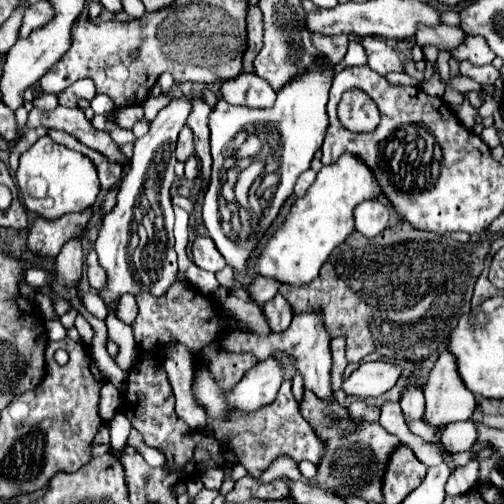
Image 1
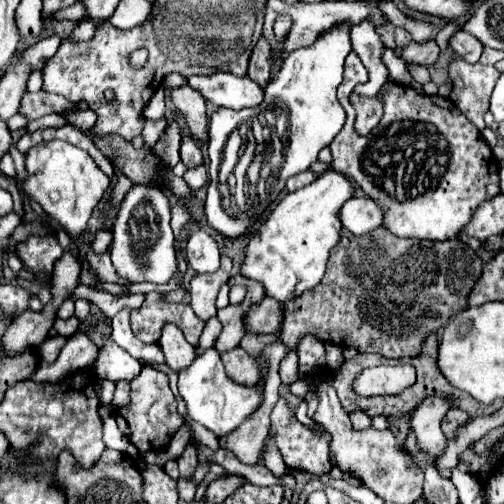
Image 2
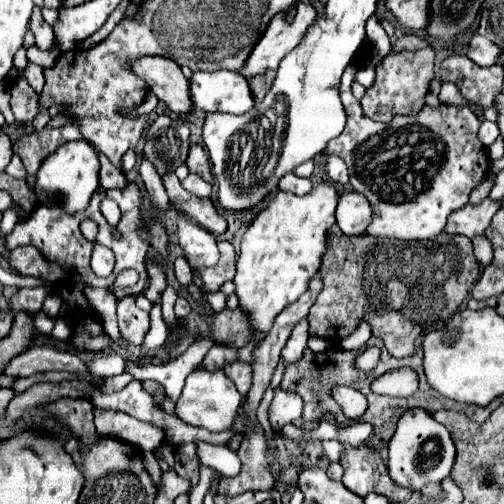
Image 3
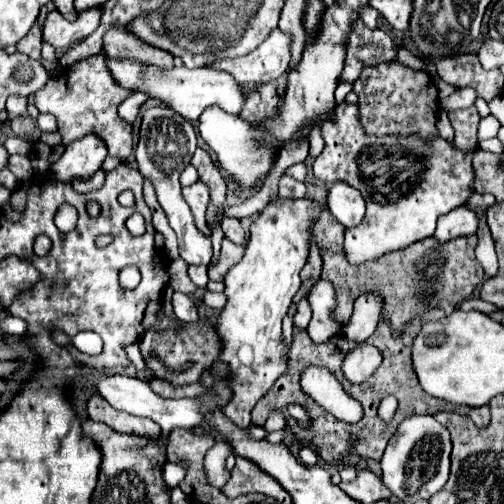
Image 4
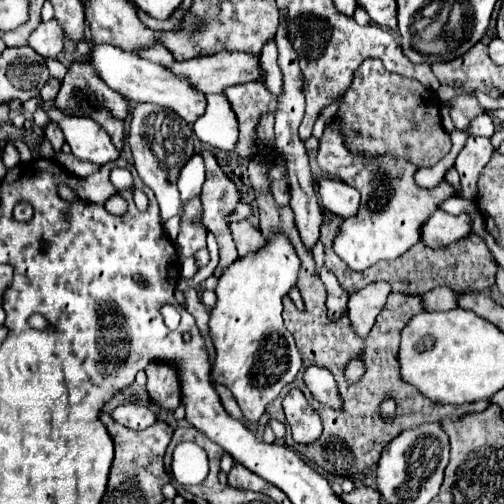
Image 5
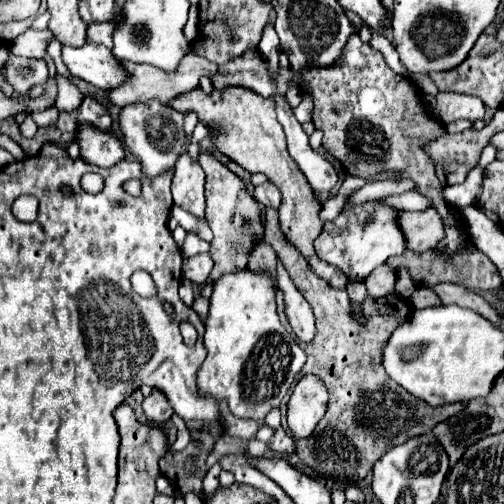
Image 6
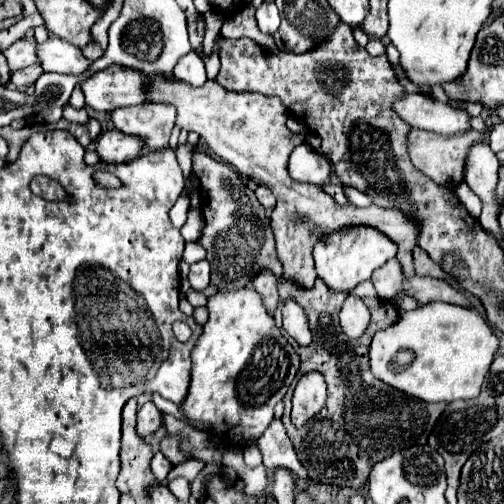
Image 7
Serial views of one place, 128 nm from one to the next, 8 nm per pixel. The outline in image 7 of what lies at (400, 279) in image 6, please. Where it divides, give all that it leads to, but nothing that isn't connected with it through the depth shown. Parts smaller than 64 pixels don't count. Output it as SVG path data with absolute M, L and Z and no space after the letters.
M150 74L146 82L146 96L150 102L166 102L176 108L176 126L182 130L194 130L198 136L206 140L216 156L230 162L240 174L256 180L260 186L266 186L276 196L276 208L270 216L270 224L276 236L276 252L278 260L282 262L282 280L294 282L300 288L310 288L317 278L312 248L314 244L334 232L348 226L370 226L388 236L396 246L404 272L408 276L415 274L412 270L412 248L416 246L418 232L414 230L400 212L384 210L378 206L338 206L328 194L322 192L320 186L296 182L288 176L288 156L290 152L306 142L304 134L296 134L286 126L288 112L280 104L280 100L264 96L264 94L250 94L250 92L228 92L218 82L208 80L200 88L192 88L188 84L168 80L158 74Z

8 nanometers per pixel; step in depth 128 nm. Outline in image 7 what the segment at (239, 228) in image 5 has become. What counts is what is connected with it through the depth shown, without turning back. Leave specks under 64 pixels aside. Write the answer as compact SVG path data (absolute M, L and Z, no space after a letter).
M260 272L260 276L256 276L256 280L254 280L254 290L262 296L262 302L268 310L268 314L274 314L274 310L278 306L276 276L272 276L272 272Z

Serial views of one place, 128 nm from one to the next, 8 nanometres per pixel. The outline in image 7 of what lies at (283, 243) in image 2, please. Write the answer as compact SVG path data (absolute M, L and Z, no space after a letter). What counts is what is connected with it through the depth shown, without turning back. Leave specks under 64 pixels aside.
M252 288L236 290L236 292L216 292L208 298L210 318L202 328L202 334L192 350L192 372L190 372L190 388L180 404L180 410L186 420L194 424L196 430L210 428L208 432L216 438L222 438L228 444L240 444L250 438L258 438L274 418L274 406L284 398L290 382L298 370L298 354L294 352L290 338L274 326L274 318L264 312L264 304L260 294Z

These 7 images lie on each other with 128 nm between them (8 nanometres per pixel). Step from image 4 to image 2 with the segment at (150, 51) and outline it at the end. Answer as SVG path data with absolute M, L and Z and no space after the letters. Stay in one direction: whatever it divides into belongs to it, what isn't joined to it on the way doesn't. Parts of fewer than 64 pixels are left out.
M180 86L172 90L172 102L176 110L186 118L188 128L192 130L194 138L200 142L208 140L208 116L206 116L206 102L202 96L190 88L190 86Z

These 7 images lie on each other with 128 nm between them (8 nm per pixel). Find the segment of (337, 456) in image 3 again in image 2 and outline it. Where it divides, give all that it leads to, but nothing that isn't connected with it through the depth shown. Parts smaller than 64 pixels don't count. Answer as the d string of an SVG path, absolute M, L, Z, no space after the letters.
M302 400L295 410L295 417L300 423L308 426L311 430L316 430L317 423L308 417L307 409L306 401Z

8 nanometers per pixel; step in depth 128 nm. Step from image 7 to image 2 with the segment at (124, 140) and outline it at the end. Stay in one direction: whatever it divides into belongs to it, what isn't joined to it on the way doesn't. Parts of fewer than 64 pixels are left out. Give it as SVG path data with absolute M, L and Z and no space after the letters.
M52 140L48 144L34 146L26 154L26 170L28 170L28 180L26 180L26 190L28 194L42 206L42 210L62 224L72 238L80 236L86 230L86 222L104 196L110 178L96 166L92 156L68 142L62 140Z

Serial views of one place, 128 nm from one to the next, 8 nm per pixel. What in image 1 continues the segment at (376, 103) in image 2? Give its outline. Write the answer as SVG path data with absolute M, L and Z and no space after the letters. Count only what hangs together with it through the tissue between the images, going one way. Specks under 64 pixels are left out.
M350 88L342 94L342 100L338 104L338 116L342 126L350 132L372 132L380 122L374 100L358 88Z

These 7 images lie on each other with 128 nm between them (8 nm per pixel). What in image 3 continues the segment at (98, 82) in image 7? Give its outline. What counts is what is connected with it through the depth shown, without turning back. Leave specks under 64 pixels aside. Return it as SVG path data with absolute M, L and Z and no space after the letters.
M300 2L300 8L296 10L296 20L292 24L284 24L284 12L276 16L276 20L268 24L266 32L262 34L238 74L248 80L266 74L266 70L276 70L280 60L300 44L304 32L316 20L316 16L316 10L304 2Z

